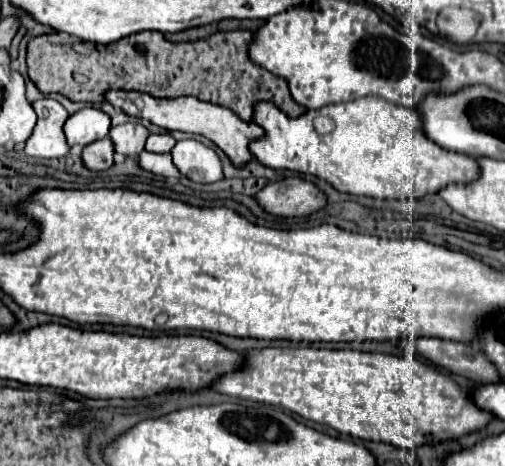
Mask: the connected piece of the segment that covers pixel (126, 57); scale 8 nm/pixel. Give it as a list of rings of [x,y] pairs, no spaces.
[[[229,31],[229,33],[215,33],[195,43],[171,43],[163,37],[163,33],[135,33],[131,37],[123,37],[123,41],[115,41],[115,45],[95,45],[65,33],[51,33],[51,35],[39,35],[29,41],[27,65],[29,65],[29,77],[41,93],[45,95],[61,93],[71,101],[103,103],[107,91],[125,89],[125,91],[149,93],[151,97],[161,97],[161,99],[191,95],[207,103],[229,107],[239,117],[243,117],[243,121],[253,121],[253,109],[261,101],[275,103],[275,107],[283,109],[283,113],[287,113],[289,117],[299,117],[301,113],[305,113],[307,109],[293,101],[287,81],[283,77],[277,77],[251,61],[249,57],[251,39],[253,39],[251,31]]]

